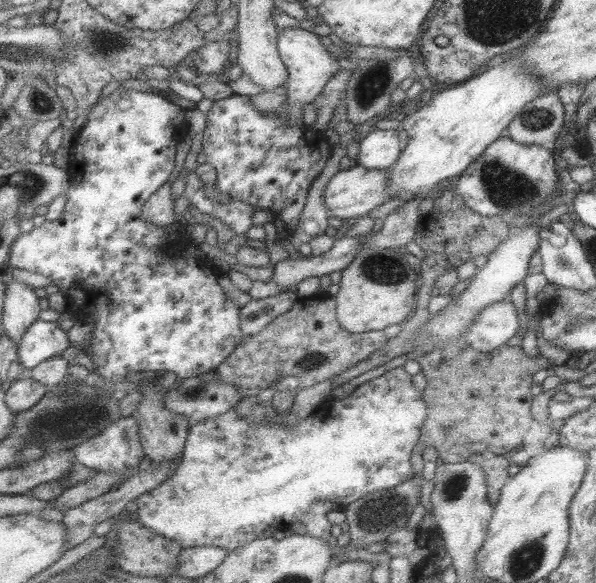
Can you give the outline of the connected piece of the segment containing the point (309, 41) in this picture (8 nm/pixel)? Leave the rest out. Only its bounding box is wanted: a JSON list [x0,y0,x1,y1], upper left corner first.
[278,26,342,126]

